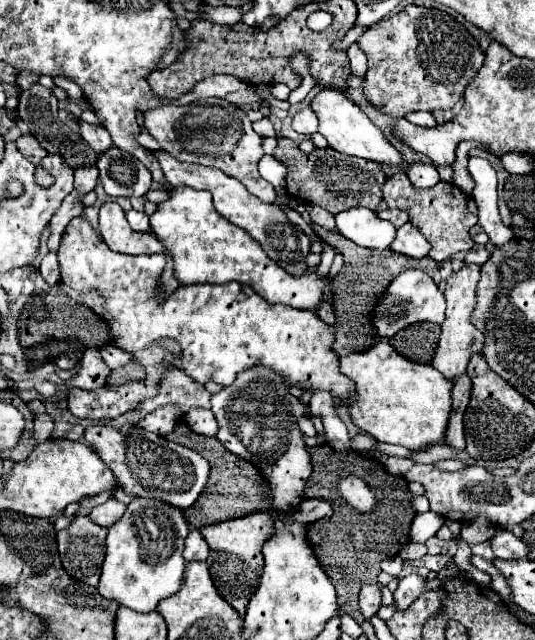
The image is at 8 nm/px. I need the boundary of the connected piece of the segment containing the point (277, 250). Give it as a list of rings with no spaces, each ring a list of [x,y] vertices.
[[[165,151],[155,153],[161,167],[163,167],[163,175],[167,177],[167,183],[173,187],[193,187],[193,189],[207,189],[213,195],[213,205],[215,209],[233,225],[241,227],[243,231],[247,231],[261,247],[263,251],[275,261],[279,263],[279,267],[283,267],[287,273],[291,273],[293,277],[299,277],[303,273],[307,273],[307,255],[311,253],[311,237],[307,237],[301,227],[289,223],[287,215],[273,203],[263,203],[259,201],[255,195],[251,195],[245,185],[241,185],[237,179],[223,175],[219,169],[211,169],[211,167],[201,167],[195,163],[181,163],[175,157],[171,157]]]

